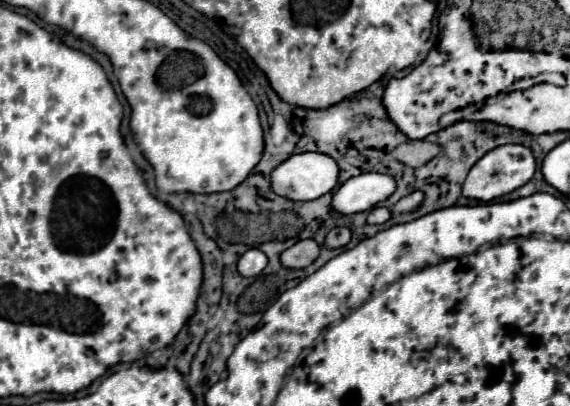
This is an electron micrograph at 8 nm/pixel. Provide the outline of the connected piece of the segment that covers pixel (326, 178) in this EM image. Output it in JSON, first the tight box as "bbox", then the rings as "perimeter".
{"bbox":[272,153,338,201],"perimeter":[[[298,153],[272,171],[272,189],[292,201],[312,201],[338,185],[338,163],[324,153]]]}

